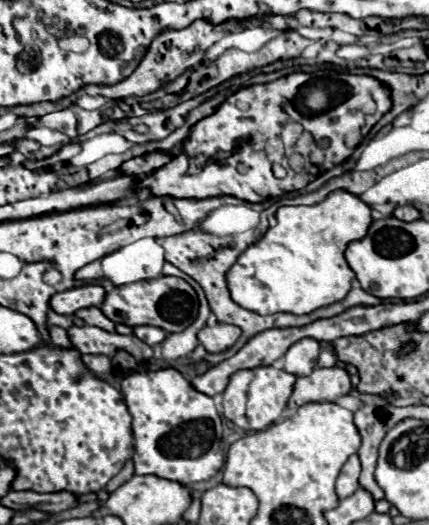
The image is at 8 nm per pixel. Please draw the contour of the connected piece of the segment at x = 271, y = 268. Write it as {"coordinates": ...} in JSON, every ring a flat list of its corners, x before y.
{"coordinates":[[332,191,324,201,308,207,280,207,276,211,276,225,270,227,262,239,250,245,226,273,226,283,232,301,260,315,272,315,280,311,306,315,314,309,338,303,348,295,354,281,352,269,344,263,344,247,350,241,362,239,370,223,370,207,348,191]]}

